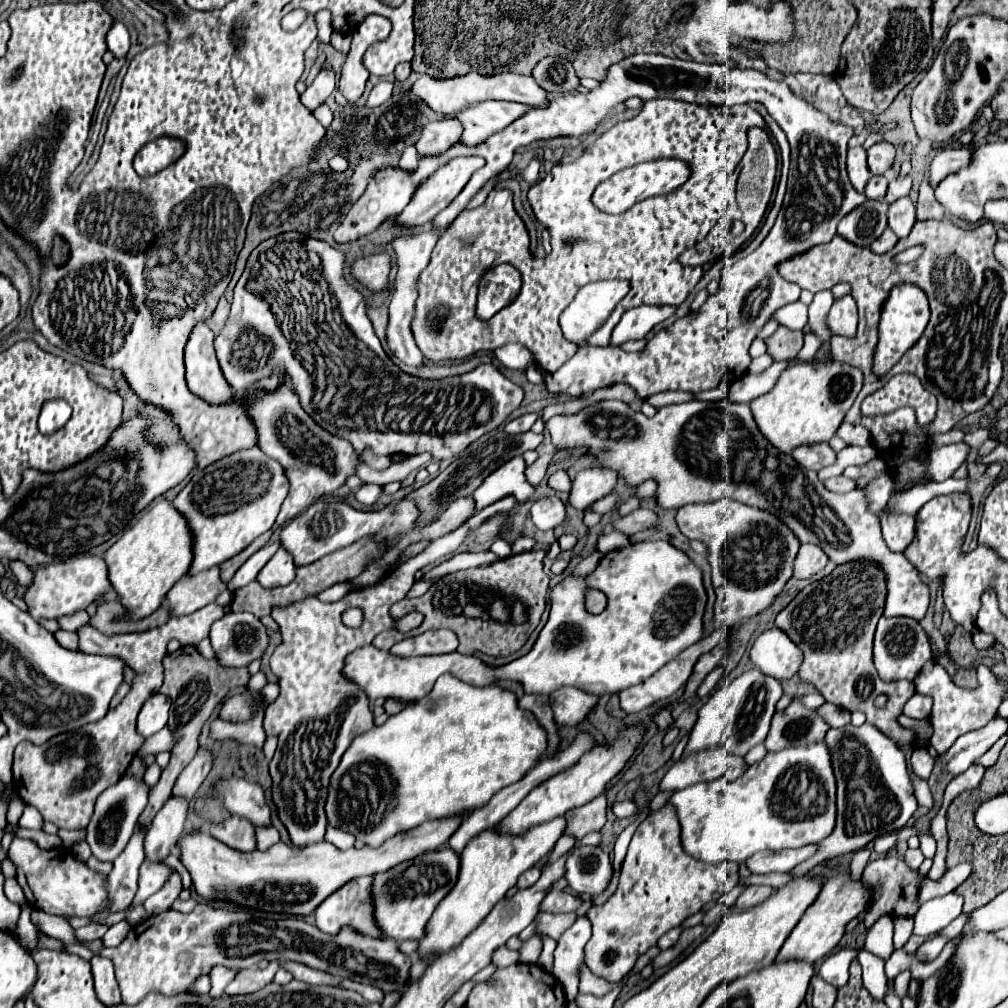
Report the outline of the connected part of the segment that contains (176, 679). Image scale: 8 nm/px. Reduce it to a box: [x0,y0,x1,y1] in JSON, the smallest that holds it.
[138,647,250,827]

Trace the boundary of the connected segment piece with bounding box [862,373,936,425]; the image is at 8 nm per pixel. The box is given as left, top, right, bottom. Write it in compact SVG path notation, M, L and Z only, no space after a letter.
M910 373L892 377L880 391L868 395L862 401L862 415L876 417L888 415L888 411L912 407L916 411L918 423L930 423L936 415L936 397L924 389L924 385Z

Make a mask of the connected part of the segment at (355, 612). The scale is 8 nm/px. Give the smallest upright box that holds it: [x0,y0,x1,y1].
[342,608,363,628]

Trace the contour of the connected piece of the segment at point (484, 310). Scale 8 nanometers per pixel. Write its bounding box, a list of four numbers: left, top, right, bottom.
[476,263,522,321]

